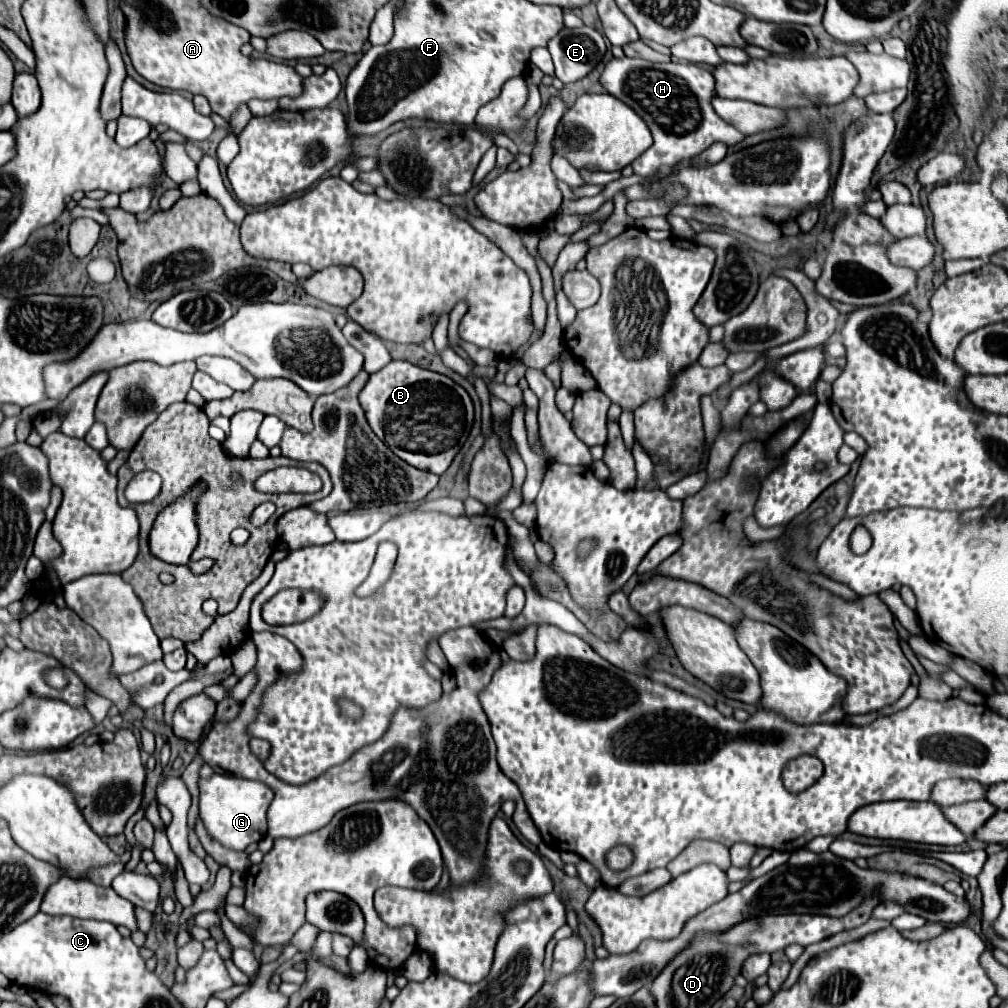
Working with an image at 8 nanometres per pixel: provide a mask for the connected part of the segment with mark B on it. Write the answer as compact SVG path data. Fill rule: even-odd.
M391 361L373 373L359 401L373 433L397 457L435 475L445 473L473 427L473 401L467 391L453 379L409 361Z

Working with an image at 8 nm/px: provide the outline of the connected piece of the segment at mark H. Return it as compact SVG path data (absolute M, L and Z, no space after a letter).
M629 57L611 59L601 75L601 83L607 93L623 99L623 103L637 111L653 133L655 143L631 163L635 175L655 175L657 171L669 169L683 159L699 155L715 141L733 145L743 139L735 127L725 123L713 111L711 97L715 93L715 79L707 69L695 63L651 63Z

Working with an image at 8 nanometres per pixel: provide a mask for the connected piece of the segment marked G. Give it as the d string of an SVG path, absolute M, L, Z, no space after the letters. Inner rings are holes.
M217 775L199 779L199 811L207 833L223 847L233 851L245 851L251 843L265 837L267 821L265 813L273 801L273 791L261 781L239 779L233 775Z

